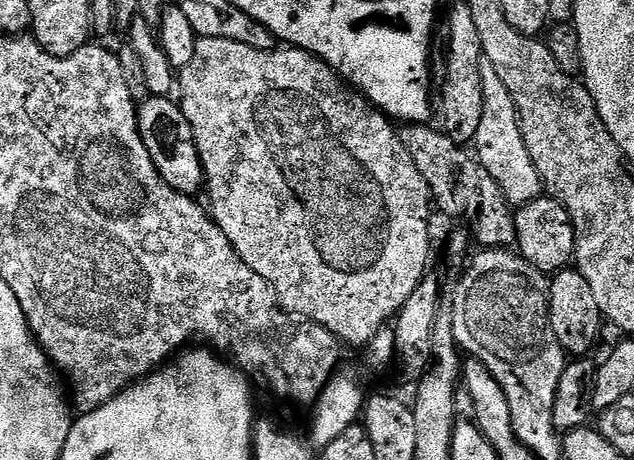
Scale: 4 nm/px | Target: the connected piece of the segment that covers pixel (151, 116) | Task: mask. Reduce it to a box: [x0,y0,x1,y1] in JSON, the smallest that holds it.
[137,97,205,196]

